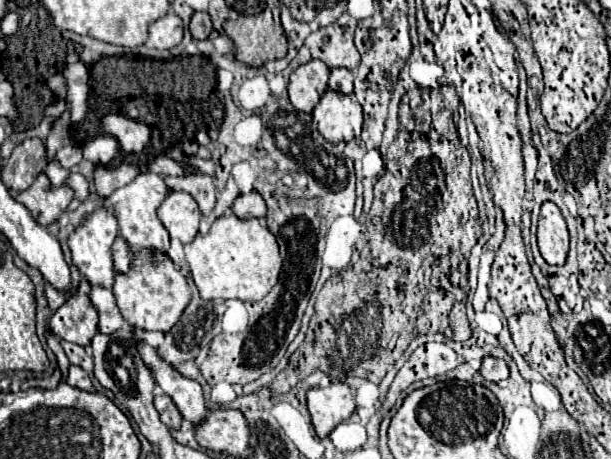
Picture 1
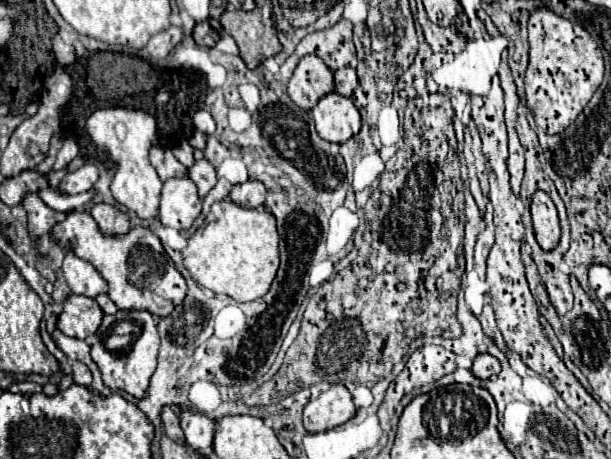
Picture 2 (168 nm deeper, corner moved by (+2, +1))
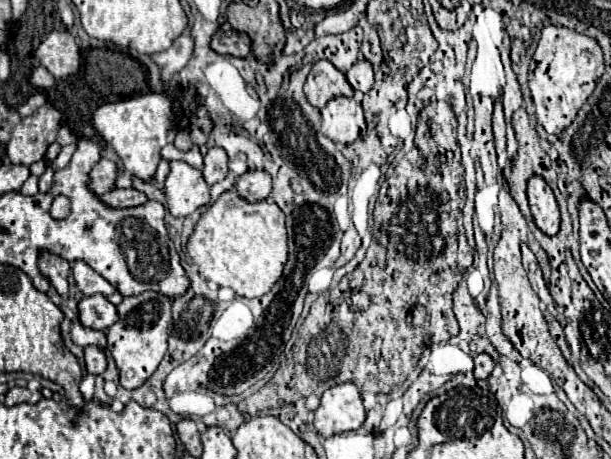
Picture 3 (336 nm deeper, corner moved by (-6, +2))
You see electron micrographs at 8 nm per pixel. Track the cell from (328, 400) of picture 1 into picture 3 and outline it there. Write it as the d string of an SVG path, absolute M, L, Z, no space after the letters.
M343 383L327 389L315 411L315 429L323 437L359 429L365 421L361 393L353 383Z

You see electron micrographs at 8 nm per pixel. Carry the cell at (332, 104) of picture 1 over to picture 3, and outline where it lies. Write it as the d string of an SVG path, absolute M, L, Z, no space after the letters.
M335 97L323 109L323 127L321 133L335 143L353 143L365 125L363 107L355 99L349 97Z

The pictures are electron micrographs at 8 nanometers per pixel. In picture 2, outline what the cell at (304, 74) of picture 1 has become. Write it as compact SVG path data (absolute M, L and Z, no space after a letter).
M305 56L289 80L289 98L303 110L311 110L321 96L333 92L333 72L317 56Z

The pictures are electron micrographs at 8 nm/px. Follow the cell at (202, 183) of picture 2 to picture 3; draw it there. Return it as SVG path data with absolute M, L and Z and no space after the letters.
M209 147L207 155L205 155L205 169L203 169L203 177L207 181L207 185L213 185L217 181L223 181L227 175L227 153L221 147Z

